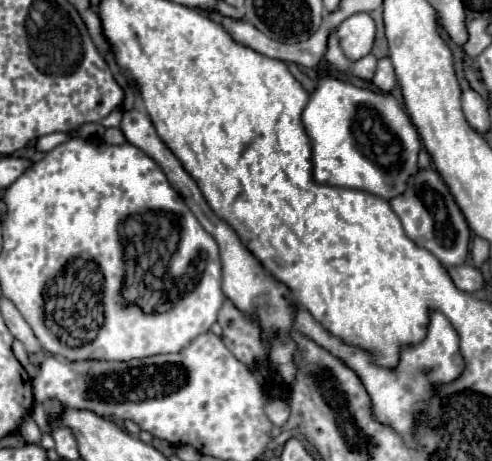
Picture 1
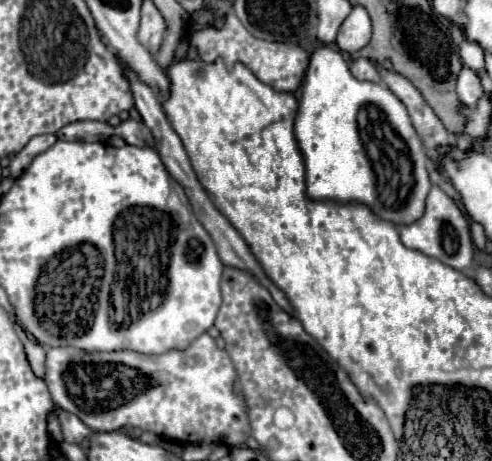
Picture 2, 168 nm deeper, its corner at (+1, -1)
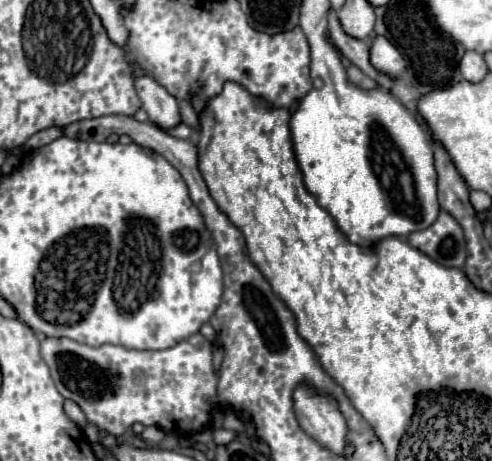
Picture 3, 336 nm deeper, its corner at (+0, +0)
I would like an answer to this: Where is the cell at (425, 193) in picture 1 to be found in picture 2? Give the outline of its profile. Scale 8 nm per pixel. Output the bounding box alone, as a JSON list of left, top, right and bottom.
[399,186,473,272]

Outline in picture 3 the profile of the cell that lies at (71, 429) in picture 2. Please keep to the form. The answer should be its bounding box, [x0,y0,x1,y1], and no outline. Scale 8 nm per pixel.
[64,399,86,429]

